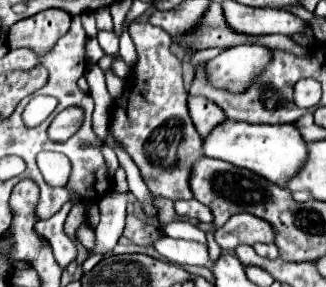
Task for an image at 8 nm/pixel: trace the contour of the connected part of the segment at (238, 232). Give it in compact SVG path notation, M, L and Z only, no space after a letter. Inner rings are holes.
M234 214L224 226L216 230L214 237L224 250L232 250L240 244L254 246L256 242L274 242L274 232L270 224L250 214Z

